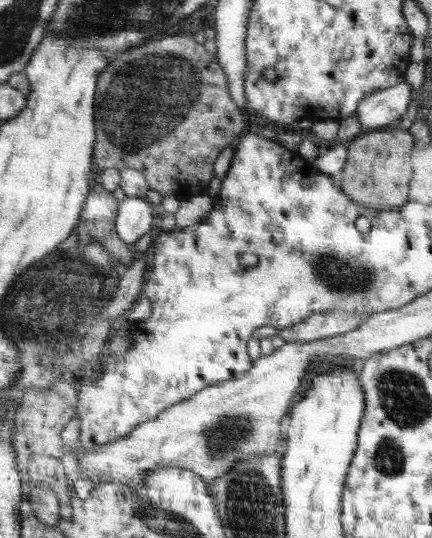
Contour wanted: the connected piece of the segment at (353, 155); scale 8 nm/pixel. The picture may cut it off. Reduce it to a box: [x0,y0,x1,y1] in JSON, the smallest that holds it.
[341,127,413,211]

